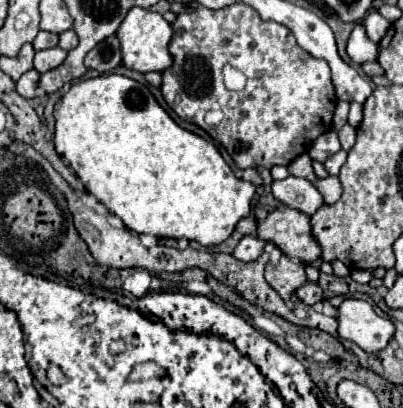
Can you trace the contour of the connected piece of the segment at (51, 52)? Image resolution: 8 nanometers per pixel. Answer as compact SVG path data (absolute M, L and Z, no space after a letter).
M59 46L47 48L47 50L39 50L39 52L35 54L35 70L41 72L41 74L47 72L47 70L53 70L53 68L57 68L59 64L63 64L65 56L67 56L67 52L65 52L63 48L59 48Z

